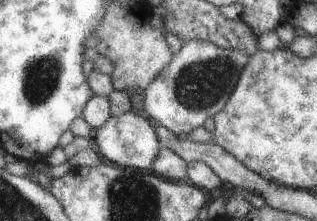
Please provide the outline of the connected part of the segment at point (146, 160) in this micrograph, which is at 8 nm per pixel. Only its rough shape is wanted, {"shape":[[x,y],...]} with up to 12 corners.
{"shape":[[131,109],[96,129],[101,157],[149,169],[161,148],[150,121]]}

